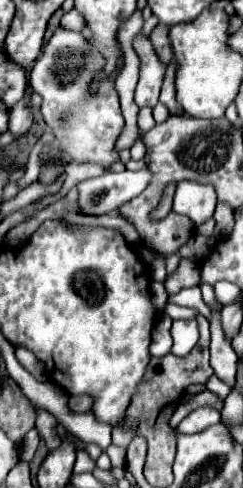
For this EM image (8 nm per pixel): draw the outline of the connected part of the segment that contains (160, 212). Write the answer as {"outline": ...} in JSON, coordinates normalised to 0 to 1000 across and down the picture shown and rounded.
{"outline":[[[691,383],[691,387],[675,391],[675,404],[667,404],[650,428],[626,436],[634,449],[667,449],[667,445],[708,428],[708,400],[716,400],[716,383]]]}

